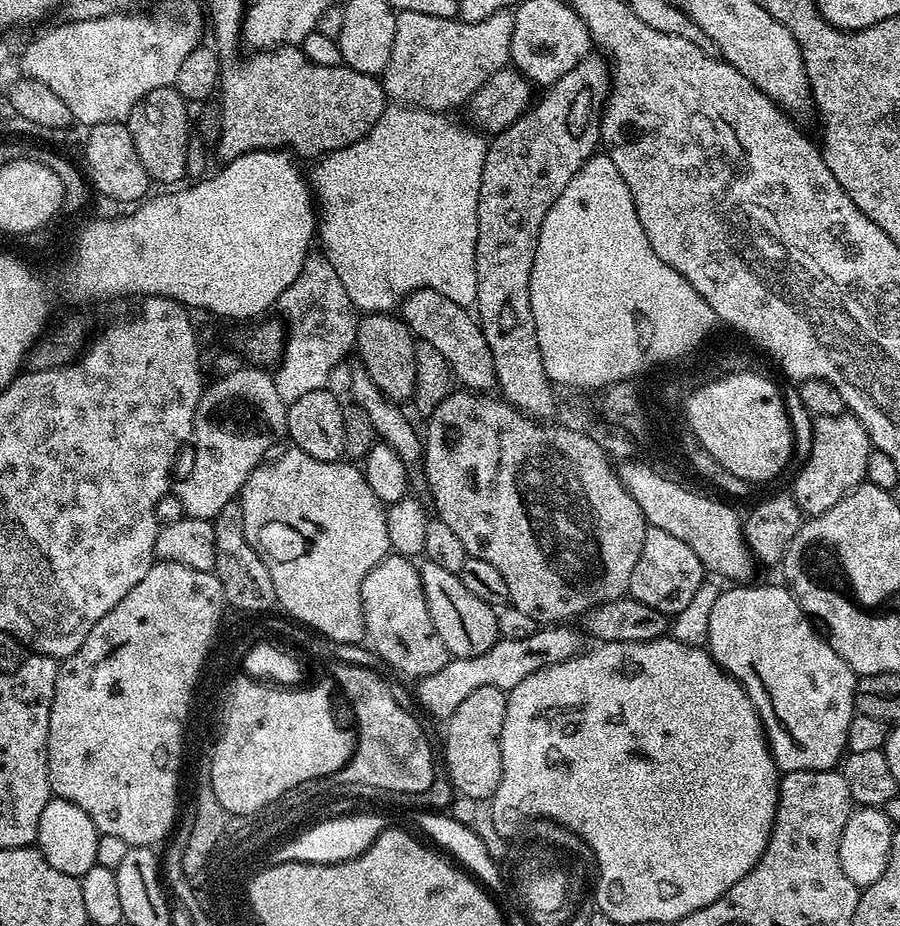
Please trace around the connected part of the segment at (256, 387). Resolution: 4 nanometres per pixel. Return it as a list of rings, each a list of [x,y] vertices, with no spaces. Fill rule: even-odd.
[[[240,366],[233,373],[226,374],[225,376],[213,379],[213,384],[203,389],[200,394],[200,401],[196,407],[196,413],[192,419],[192,435],[191,448],[192,448],[192,469],[188,472],[188,477],[185,480],[177,479],[174,484],[174,494],[178,498],[178,502],[182,502],[184,507],[185,516],[193,516],[194,518],[202,518],[203,520],[213,521],[216,515],[222,510],[227,503],[239,497],[242,486],[246,482],[246,478],[250,478],[250,474],[256,469],[258,465],[273,451],[272,444],[276,444],[288,431],[288,405],[284,404],[281,395],[275,389],[275,382],[273,377],[269,375],[263,368],[257,368],[255,366]]]

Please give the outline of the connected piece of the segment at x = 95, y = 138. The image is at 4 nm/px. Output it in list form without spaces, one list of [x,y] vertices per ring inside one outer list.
[[[107,120],[105,124],[91,125],[87,129],[83,148],[83,167],[86,169],[87,179],[91,187],[95,191],[97,188],[106,199],[128,204],[124,206],[132,206],[149,195],[150,181],[146,174],[146,166],[142,166],[142,158],[138,158],[138,150],[134,150],[134,138],[130,138],[127,123]]]

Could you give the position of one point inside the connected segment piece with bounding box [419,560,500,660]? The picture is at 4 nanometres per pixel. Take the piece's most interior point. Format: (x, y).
(468, 627)

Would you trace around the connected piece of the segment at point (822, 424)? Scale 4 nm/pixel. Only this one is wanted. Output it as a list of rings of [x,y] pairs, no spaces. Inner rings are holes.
[[[820,416],[814,421],[808,458],[795,482],[792,497],[801,513],[820,516],[865,481],[869,454],[874,451],[868,431],[855,416]]]

